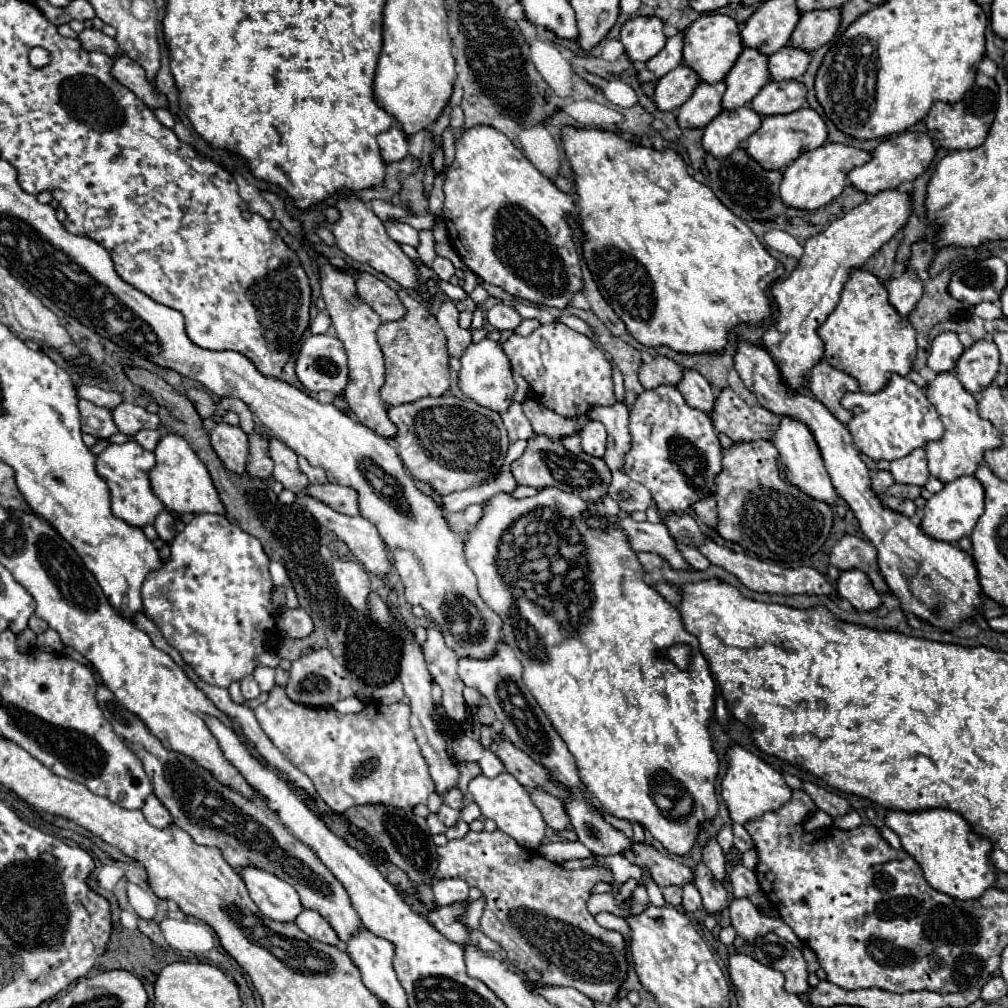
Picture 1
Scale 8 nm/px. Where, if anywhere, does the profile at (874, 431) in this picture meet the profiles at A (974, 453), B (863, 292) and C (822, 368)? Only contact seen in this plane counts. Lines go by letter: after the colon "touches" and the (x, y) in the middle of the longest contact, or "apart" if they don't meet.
A: touches (937, 414)
B: touches (884, 384)
C: touches (845, 408)

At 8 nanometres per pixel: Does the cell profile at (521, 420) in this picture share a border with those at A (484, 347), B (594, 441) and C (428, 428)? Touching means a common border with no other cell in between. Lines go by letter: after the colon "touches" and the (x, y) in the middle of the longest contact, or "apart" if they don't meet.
A: touches (508, 408)
B: apart
C: touches (505, 429)

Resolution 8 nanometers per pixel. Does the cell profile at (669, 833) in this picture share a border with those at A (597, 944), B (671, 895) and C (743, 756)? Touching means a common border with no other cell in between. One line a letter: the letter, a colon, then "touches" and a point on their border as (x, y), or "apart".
A: apart
B: apart
C: touches (716, 789)

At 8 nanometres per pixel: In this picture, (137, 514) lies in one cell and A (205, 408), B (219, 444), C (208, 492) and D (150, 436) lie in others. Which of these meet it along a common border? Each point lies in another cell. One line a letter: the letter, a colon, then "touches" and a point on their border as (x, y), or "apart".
A: apart
B: apart
C: touches (150, 482)
D: touches (141, 445)

